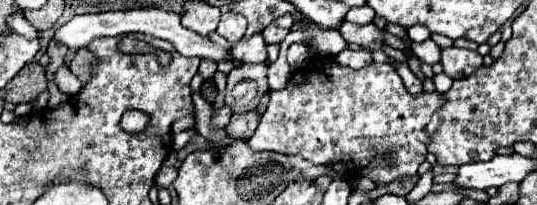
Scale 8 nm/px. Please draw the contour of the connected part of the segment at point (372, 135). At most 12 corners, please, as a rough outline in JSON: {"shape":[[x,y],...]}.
{"shape":[[389,63],[309,65],[271,91],[257,151],[417,175],[443,93]]}

